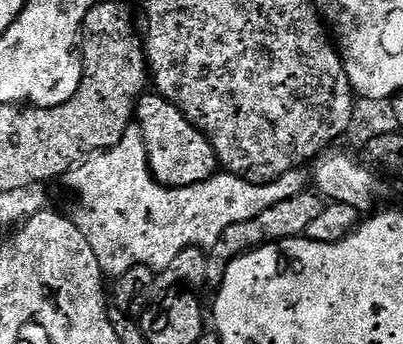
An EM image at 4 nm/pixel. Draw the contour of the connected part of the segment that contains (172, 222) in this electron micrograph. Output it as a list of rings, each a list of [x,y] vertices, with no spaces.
[[[129,128],[118,140],[118,144],[109,150],[100,150],[85,158],[71,174],[66,182],[72,185],[80,207],[74,213],[74,221],[82,236],[94,248],[94,256],[98,256],[98,264],[109,279],[117,280],[127,270],[137,265],[150,267],[155,272],[167,271],[171,267],[174,256],[191,246],[210,248],[218,244],[218,236],[230,228],[230,224],[242,224],[242,220],[254,220],[266,208],[274,208],[274,204],[289,202],[294,196],[305,193],[309,185],[309,175],[303,169],[297,168],[278,176],[273,182],[249,182],[246,178],[239,178],[236,174],[217,172],[204,182],[193,186],[178,186],[169,188],[161,186],[155,181],[151,173],[142,170],[142,143],[139,129]]]

